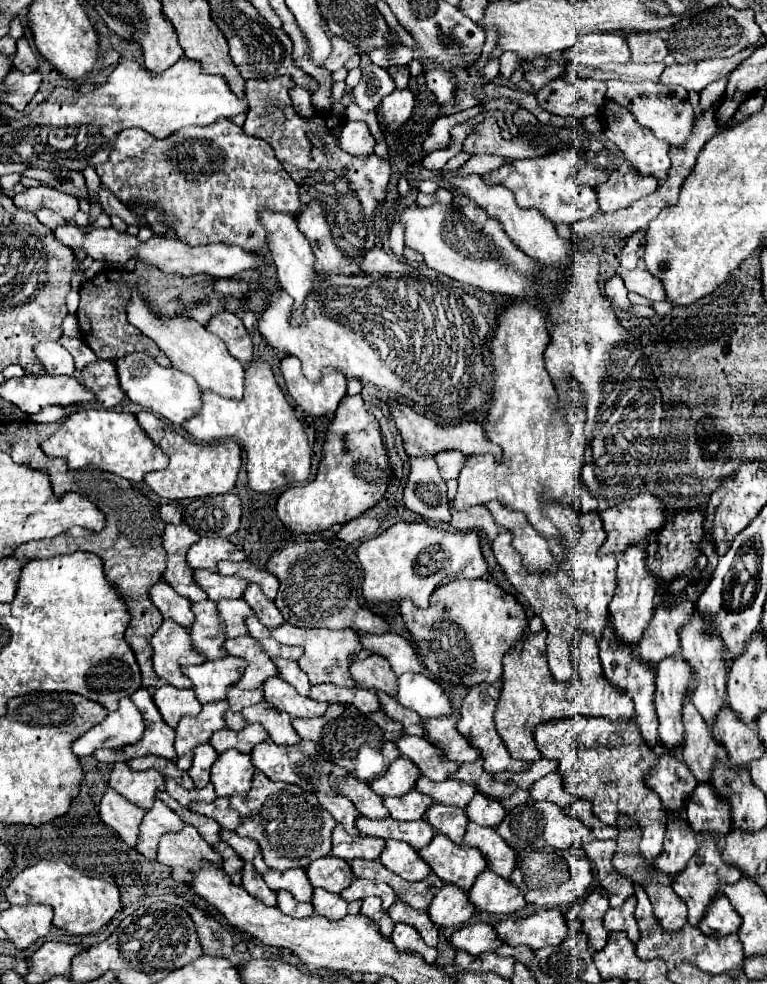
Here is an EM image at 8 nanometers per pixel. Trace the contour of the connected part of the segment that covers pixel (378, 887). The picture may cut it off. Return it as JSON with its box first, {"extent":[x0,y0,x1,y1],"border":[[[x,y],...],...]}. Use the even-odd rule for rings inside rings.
{"extent":[340,878,396,910],"border":[[[358,878],[344,892],[340,892],[340,896],[346,902],[364,900],[368,896],[378,896],[378,898],[382,898],[382,908],[384,910],[388,910],[396,902],[396,894],[394,894],[394,890],[388,884],[372,882],[372,880],[358,880]]]}

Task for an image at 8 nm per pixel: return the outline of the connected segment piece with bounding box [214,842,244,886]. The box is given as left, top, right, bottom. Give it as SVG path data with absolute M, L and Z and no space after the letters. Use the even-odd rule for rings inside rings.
M220 842L220 844L214 844L214 850L224 858L224 872L232 878L232 884L240 884L242 882L242 868L244 868L244 862L240 860L240 856L236 856L236 852L232 848L228 848L228 844Z

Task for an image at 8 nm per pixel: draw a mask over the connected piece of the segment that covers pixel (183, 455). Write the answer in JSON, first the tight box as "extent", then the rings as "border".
{"extent":[136,412,240,500],"border":[[[138,412],[136,418],[140,420],[140,426],[146,430],[146,434],[164,450],[164,454],[170,458],[170,464],[166,470],[160,472],[148,472],[144,476],[146,484],[168,500],[178,498],[198,498],[198,496],[210,496],[210,494],[224,494],[230,492],[236,484],[236,476],[240,470],[240,448],[236,442],[226,440],[220,444],[196,444],[188,438],[180,436],[170,424],[154,416],[152,412]]]}

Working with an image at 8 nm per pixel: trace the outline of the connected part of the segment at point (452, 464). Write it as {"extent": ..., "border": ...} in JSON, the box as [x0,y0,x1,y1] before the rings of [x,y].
{"extent":[434,450,464,480],"border":[[[444,450],[440,454],[434,456],[436,462],[438,462],[438,468],[440,468],[440,474],[444,480],[450,480],[450,478],[458,478],[460,474],[460,464],[464,462],[464,454],[462,452],[456,452],[456,450]]]}

